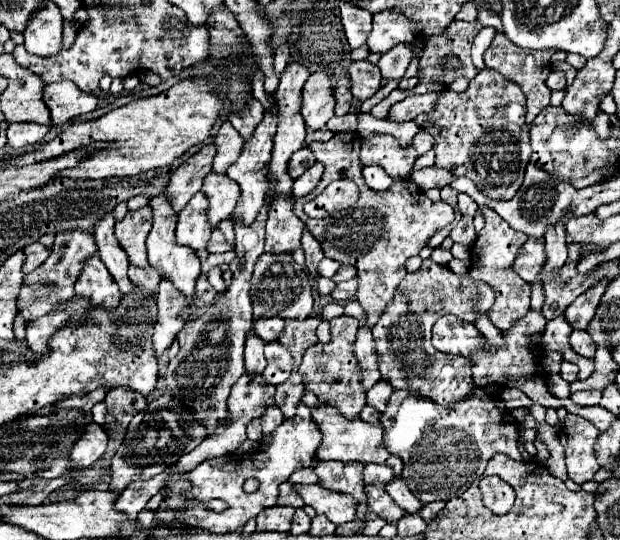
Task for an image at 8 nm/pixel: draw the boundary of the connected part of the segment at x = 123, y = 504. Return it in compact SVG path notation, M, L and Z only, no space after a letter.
M163 472L151 480L137 480L137 482L131 482L127 486L127 490L117 498L115 502L115 508L127 516L127 520L135 520L137 514L145 508L145 504L149 502L151 496L155 496L163 486L165 486L165 480L167 480L167 474L169 472Z

